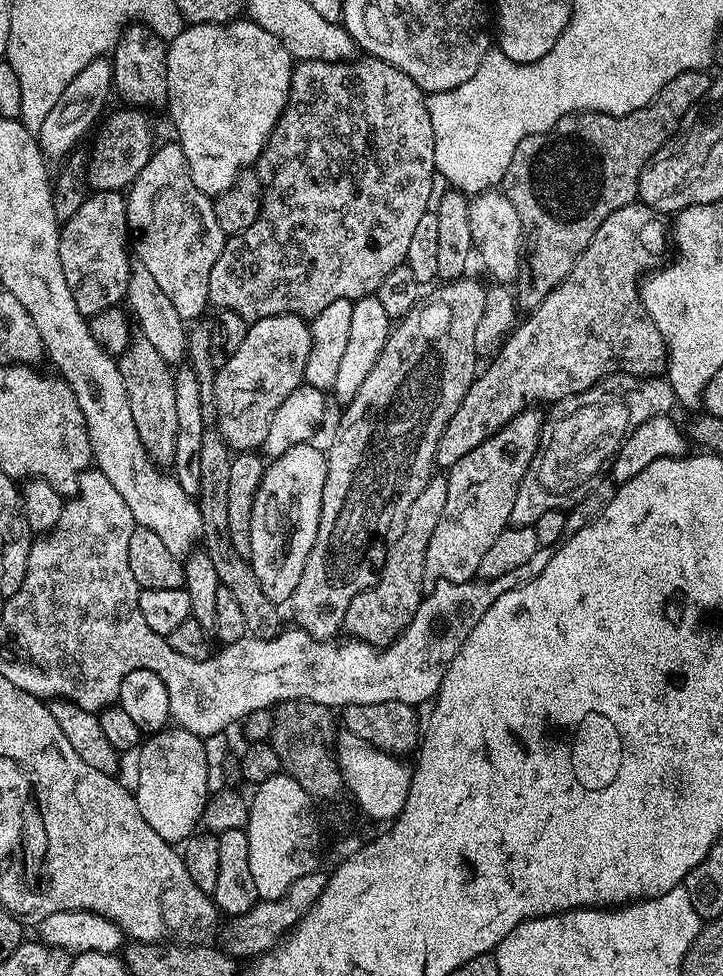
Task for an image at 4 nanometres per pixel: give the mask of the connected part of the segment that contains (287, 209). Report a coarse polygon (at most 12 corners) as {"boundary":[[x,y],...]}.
{"boundary":[[301,59],[208,302],[373,295],[433,203],[426,93]]}

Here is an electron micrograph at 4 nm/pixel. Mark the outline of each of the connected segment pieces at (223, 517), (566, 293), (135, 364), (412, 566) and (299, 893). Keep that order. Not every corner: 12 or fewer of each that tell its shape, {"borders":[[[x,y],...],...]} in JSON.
{"borders":[[[205,431],[198,457],[203,549],[220,587],[242,606],[249,633],[283,632],[266,598],[228,525],[230,449]],[[633,202],[499,345],[454,410],[450,470],[535,400],[611,372],[665,375],[664,335],[632,316],[668,232]],[[147,339],[118,357],[144,447],[171,461],[173,365]],[[433,475],[406,514],[379,582],[346,610],[343,631],[383,650],[426,595],[426,546],[446,510]],[[317,870],[285,893],[257,899],[225,919],[219,947],[229,957],[267,951],[316,901]]]}

